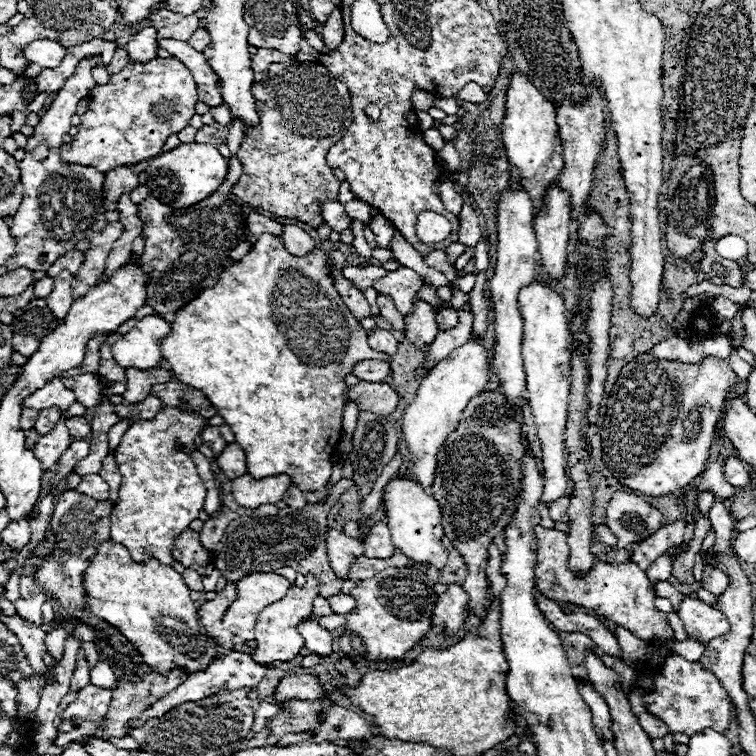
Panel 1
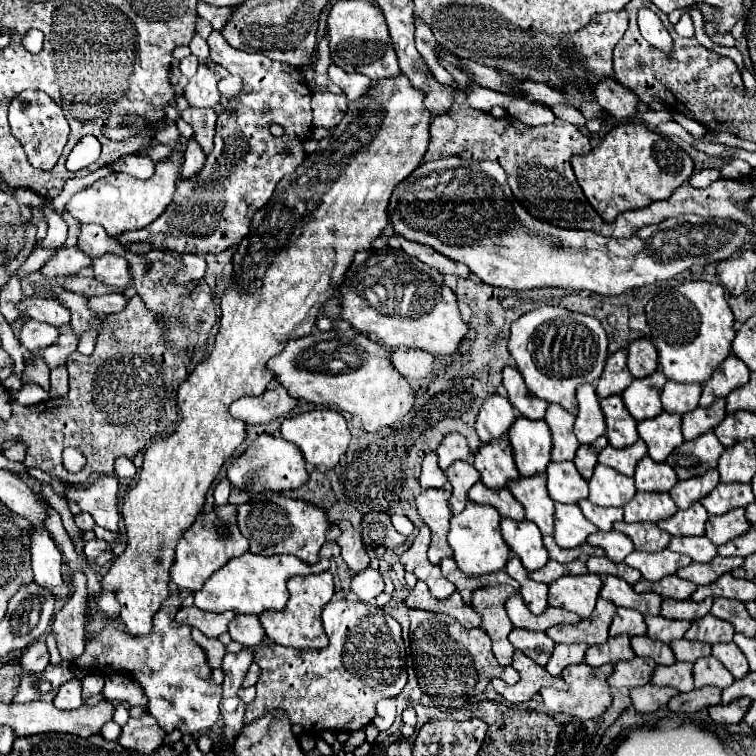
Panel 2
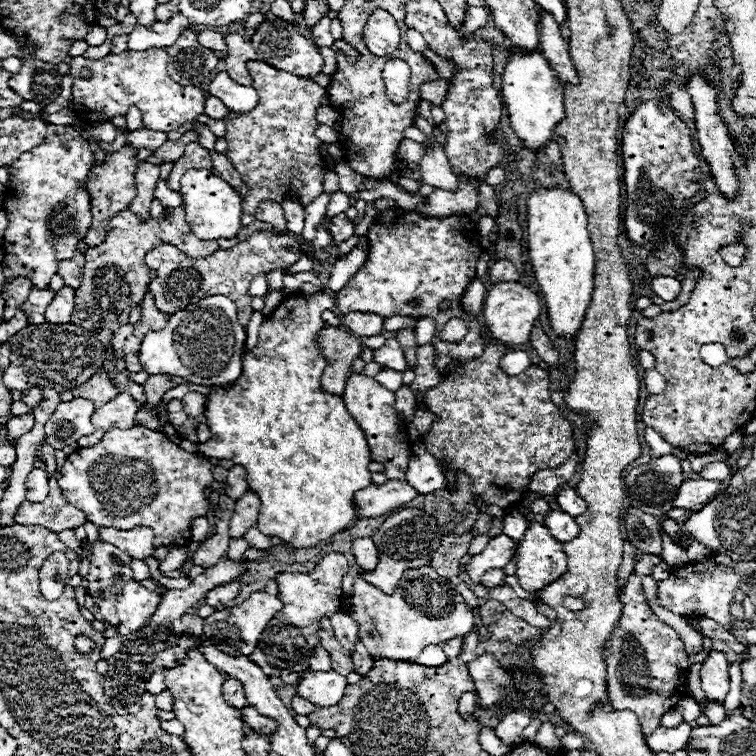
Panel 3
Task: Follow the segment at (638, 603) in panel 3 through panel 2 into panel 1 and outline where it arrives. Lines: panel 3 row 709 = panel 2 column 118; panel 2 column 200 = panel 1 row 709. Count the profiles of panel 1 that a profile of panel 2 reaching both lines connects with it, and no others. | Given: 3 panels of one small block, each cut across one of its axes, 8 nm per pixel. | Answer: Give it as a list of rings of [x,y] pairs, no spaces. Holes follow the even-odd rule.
[[[668,656],[666,662],[654,672],[654,690],[644,698],[646,708],[668,724],[672,734],[696,734],[704,728],[712,728],[716,732],[728,730],[732,722],[732,702],[728,700],[726,690],[714,678],[712,672],[706,672],[696,662],[688,662],[682,656]]]

